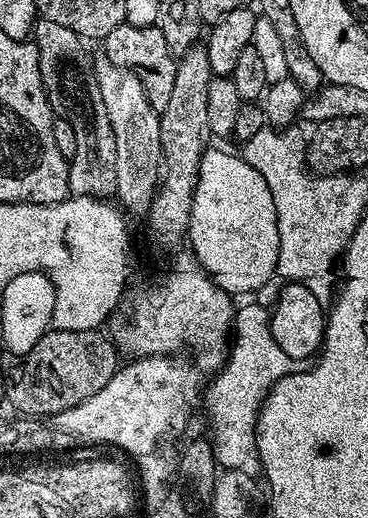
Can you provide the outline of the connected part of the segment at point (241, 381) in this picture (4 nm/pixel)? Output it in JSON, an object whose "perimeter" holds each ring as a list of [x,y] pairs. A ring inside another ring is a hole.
{"perimeter":[[[247,300],[236,309],[233,319],[233,337],[229,342],[226,362],[214,375],[211,387],[206,387],[202,409],[207,409],[207,422],[211,425],[209,441],[215,447],[216,463],[223,470],[236,470],[252,476],[260,473],[259,449],[255,439],[255,426],[259,422],[259,409],[267,393],[277,380],[296,373],[297,363],[277,345],[271,331],[271,312],[259,302]]]}

